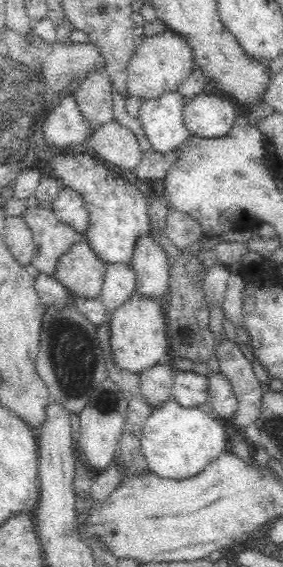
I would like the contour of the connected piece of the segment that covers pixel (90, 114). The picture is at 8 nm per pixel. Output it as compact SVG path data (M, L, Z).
M105 68L99 69L81 80L73 92L83 120L90 124L93 131L114 120L112 81Z

